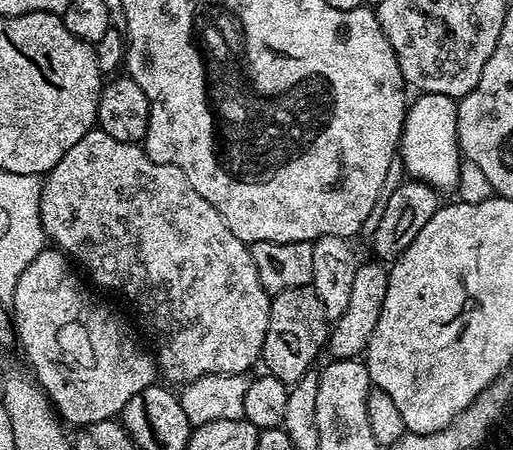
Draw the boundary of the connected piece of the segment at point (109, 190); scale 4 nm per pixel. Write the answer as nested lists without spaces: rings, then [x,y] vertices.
[[[95,126],[88,134],[84,134],[84,138],[80,138],[80,142],[76,142],[76,146],[72,146],[72,150],[68,150],[68,154],[64,154],[64,158],[60,158],[60,162],[56,162],[52,171],[45,173],[42,231],[45,239],[52,242],[53,247],[59,252],[66,253],[75,265],[83,264],[100,287],[123,296],[134,307],[134,312],[138,315],[139,322],[146,327],[148,335],[159,336],[162,339],[155,342],[153,351],[156,353],[161,375],[167,376],[171,380],[169,381],[171,385],[185,386],[196,378],[212,374],[246,374],[251,371],[249,368],[254,363],[257,365],[261,361],[264,338],[268,334],[270,321],[271,293],[267,292],[266,287],[260,282],[260,274],[256,274],[256,262],[252,262],[248,245],[240,238],[236,238],[232,230],[228,230],[224,218],[220,218],[212,202],[207,202],[205,198],[200,198],[200,194],[196,194],[196,189],[192,187],[192,182],[188,182],[180,166],[152,162],[142,144],[116,142],[112,134],[104,134],[101,128]]]

